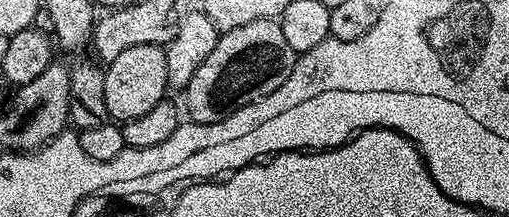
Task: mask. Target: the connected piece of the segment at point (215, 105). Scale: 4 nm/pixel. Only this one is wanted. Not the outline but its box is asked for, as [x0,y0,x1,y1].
[185,18,296,124]

